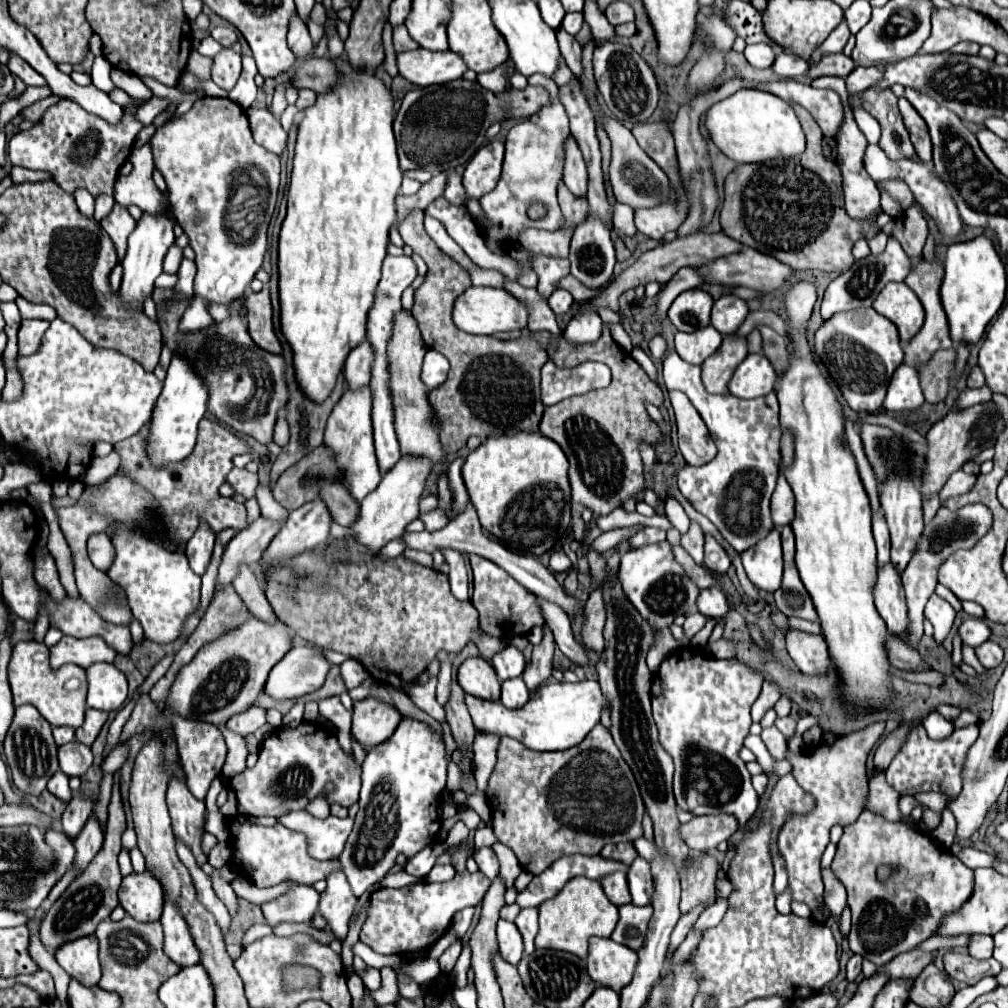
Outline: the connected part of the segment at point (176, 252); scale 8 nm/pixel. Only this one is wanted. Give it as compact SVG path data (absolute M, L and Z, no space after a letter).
M173 244L173 246L169 248L169 252L167 252L167 256L165 256L163 270L165 270L167 274L177 274L181 260L183 260L183 250L181 250L177 244Z

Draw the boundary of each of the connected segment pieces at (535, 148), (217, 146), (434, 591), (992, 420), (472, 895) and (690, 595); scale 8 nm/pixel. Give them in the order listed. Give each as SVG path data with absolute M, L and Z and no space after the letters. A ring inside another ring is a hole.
M547 78L545 84L551 102L543 106L537 114L523 120L521 124L515 124L505 142L505 160L503 160L503 174L495 190L491 190L487 196L481 198L481 208L487 218L485 228L485 240L491 248L503 246L513 242L513 238L523 228L543 228L543 230L559 230L563 224L561 210L557 199L557 186L563 178L563 146L569 138L570 127L565 106L559 100L559 88L552 79ZM531 204L545 204L547 214L541 220L531 220L527 216L527 208Z
M211 96L197 100L187 114L157 128L151 138L151 146L155 168L167 182L177 224L189 234L189 244L195 250L195 294L179 322L179 332L187 336L189 332L209 330L215 324L213 316L209 314L211 302L233 306L245 296L267 254L267 234L263 228L257 230L253 240L249 240L245 246L233 242L229 236L225 226L225 210L231 198L231 174L239 168L257 166L267 178L269 192L277 196L279 158L255 144L247 114L241 106L235 106L235 102L229 98Z
M356 542L349 543L349 557L353 558L351 564L339 566L331 552L315 548L299 558L291 558L289 568L281 564L271 572L265 596L271 602L277 618L305 642L331 648L361 662L375 680L391 684L403 694L407 694L407 688L415 684L417 678L427 670L431 660L437 658L439 650L459 654L465 644L475 642L475 638L482 657L487 661L491 661L497 650L503 650L505 644L501 640L485 634L481 636L477 632L479 622L475 606L469 600L459 602L451 594L449 580L443 572L409 562L403 556L383 562L379 556L367 556L367 550Z
M993 402L977 404L971 408L965 408L957 414L947 414L943 420L939 420L929 432L927 432L927 452L925 452L925 468L921 472L921 494L923 498L931 498L941 492L945 482L955 470L961 470L965 462L981 454L985 448L995 446L997 436L1003 430L1003 418L997 412Z
M483 872L475 874L457 874L451 882L443 884L429 884L429 882L415 882L411 886L393 890L381 888L371 894L367 918L361 928L361 942L373 948L379 954L411 954L411 952L427 952L449 928L453 914L467 906L477 906L487 888L491 886L489 878Z
M667 540L657 542L657 544L647 544L635 550L629 550L621 556L621 566L619 566L619 580L623 584L623 590L627 598L633 602L633 606L639 610L639 614L653 626L655 630L655 646L649 650L647 656L647 666L651 672L655 672L663 658L667 654L677 650L677 640L669 632L669 624L675 620L677 614L687 614L697 610L695 602L699 596L699 588L695 582L687 576L685 568L675 560L671 544Z

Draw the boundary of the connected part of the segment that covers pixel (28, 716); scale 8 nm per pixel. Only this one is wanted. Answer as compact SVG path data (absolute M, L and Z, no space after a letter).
M17 706L13 724L5 736L3 746L5 746L7 764L11 768L13 784L21 792L39 796L47 788L49 778L59 770L57 744L55 744L53 734L51 734L51 724L43 722L43 718L39 718L39 710L35 710L35 706Z

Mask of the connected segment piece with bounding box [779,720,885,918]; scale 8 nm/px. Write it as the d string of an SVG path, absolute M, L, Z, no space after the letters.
M873 722L867 728L859 732L851 732L845 736L839 736L831 746L811 746L803 752L791 752L787 750L787 760L791 762L797 784L815 796L817 808L807 816L791 814L785 822L785 826L779 832L779 854L785 860L787 876L789 876L789 890L791 900L805 902L813 912L823 912L825 918L829 918L829 912L823 904L823 880L819 872L819 860L829 844L829 830L831 826L849 826L859 818L859 814L865 810L867 802L867 768L865 760L873 744L881 738L885 730L885 722Z

